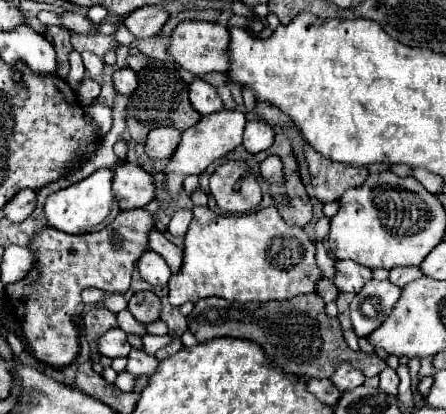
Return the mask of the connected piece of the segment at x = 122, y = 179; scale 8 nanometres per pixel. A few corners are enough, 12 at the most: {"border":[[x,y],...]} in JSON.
{"border":[[133,162],[113,170],[121,210],[153,200],[153,178]]}

